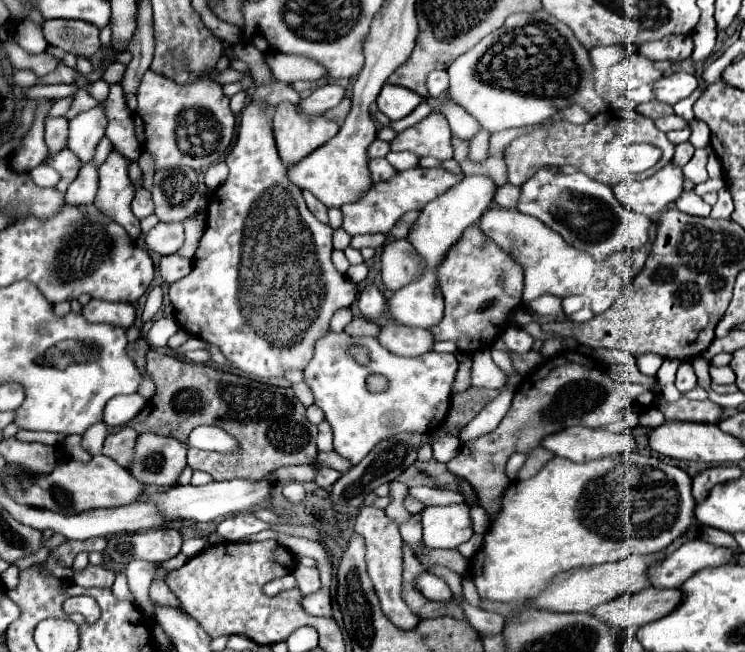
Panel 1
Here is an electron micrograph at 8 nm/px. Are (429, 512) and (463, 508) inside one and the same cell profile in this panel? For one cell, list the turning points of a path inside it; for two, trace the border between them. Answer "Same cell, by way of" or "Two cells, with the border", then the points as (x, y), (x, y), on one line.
Same cell, by way of (446, 512)

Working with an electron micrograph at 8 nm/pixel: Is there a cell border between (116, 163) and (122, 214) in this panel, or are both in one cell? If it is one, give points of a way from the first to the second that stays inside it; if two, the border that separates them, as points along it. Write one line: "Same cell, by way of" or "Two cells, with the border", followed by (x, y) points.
Same cell, by way of (122, 169), (107, 193), (114, 205)

